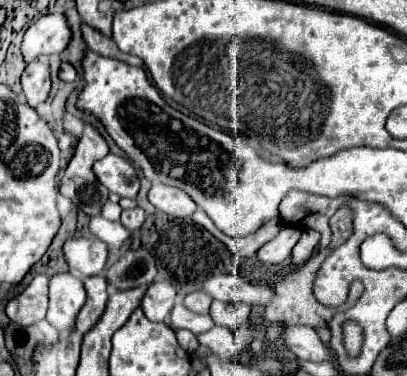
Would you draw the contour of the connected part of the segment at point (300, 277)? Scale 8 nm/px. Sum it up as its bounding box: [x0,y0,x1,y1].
[264,249,364,329]

